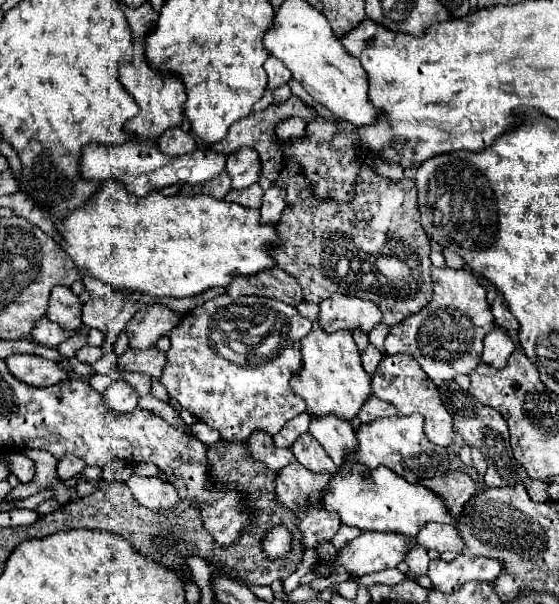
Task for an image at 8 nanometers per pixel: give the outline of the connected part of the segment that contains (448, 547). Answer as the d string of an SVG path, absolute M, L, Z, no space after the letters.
M427 523L419 531L417 541L425 549L437 549L439 553L441 551L461 553L465 549L465 543L463 543L459 531L453 525L443 525L443 523Z

